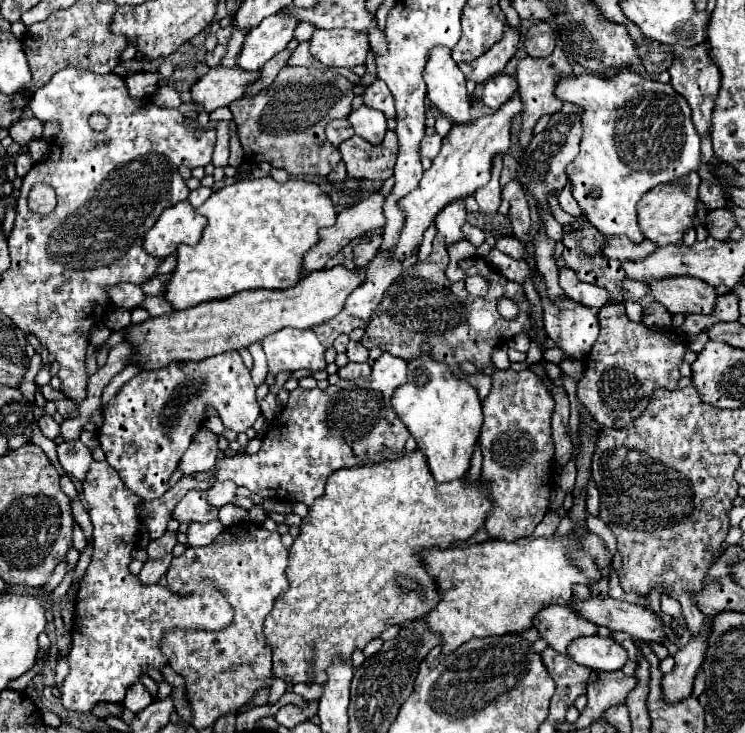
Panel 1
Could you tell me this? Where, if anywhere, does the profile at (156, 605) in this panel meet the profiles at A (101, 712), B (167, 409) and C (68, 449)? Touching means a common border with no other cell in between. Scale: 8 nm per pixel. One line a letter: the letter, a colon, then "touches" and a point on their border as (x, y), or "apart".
A: touches (105, 701)
B: touches (123, 481)
C: touches (86, 472)

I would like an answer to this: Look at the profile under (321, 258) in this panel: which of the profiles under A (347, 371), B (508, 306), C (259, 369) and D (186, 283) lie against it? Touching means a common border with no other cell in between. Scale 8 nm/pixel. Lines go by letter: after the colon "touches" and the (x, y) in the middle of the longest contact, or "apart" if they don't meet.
A: apart
B: apart
C: apart
D: touches (315, 243)

